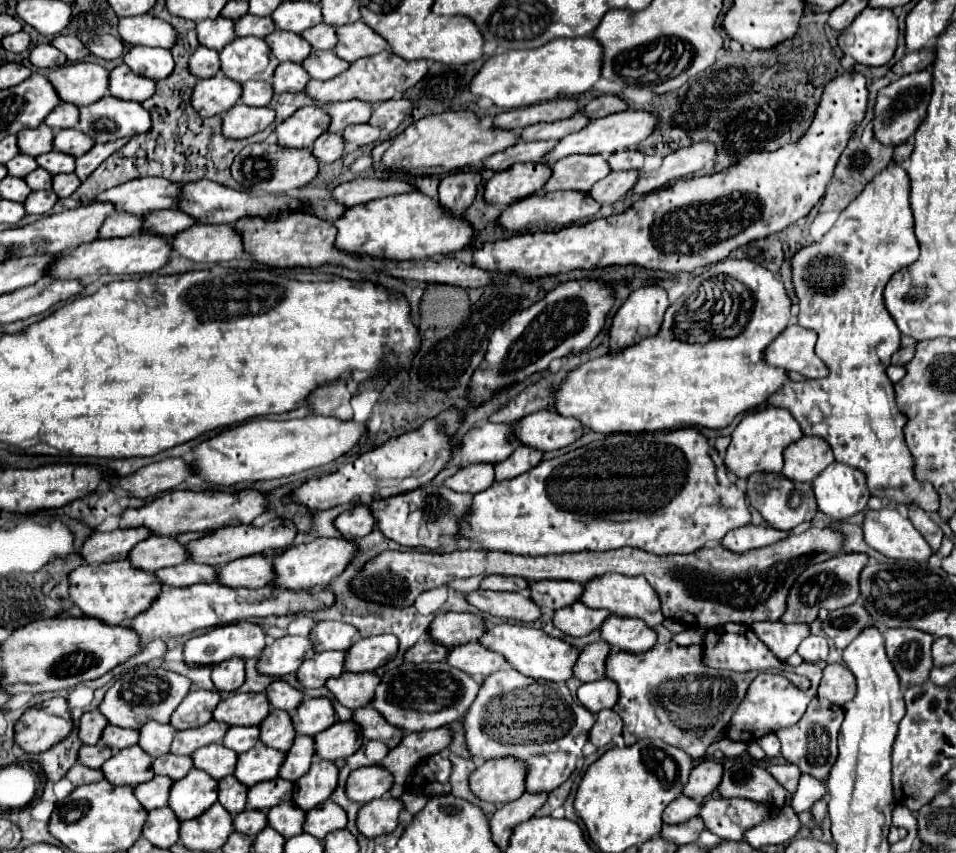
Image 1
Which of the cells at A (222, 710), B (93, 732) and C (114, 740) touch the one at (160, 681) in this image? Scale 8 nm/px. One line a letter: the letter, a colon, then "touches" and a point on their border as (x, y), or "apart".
A: apart
B: touches (103, 715)
C: touches (123, 727)

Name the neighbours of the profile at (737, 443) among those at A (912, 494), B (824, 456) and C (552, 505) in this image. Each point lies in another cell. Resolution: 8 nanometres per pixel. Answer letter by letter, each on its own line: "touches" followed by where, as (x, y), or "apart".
A: touches (790, 414)
B: touches (784, 449)
C: touches (725, 464)

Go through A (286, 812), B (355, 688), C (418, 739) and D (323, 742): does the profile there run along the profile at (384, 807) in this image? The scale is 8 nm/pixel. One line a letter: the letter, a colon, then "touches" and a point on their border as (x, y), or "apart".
A: apart
B: apart
C: touches (394, 797)
D: apart

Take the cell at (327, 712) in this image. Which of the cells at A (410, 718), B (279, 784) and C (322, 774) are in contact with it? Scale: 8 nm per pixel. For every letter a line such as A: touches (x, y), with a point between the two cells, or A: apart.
A: apart
B: apart
C: apart

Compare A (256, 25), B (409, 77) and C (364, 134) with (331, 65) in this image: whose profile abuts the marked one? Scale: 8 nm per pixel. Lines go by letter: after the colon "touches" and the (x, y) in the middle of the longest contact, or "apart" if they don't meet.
A: apart
B: touches (332, 77)
C: apart

